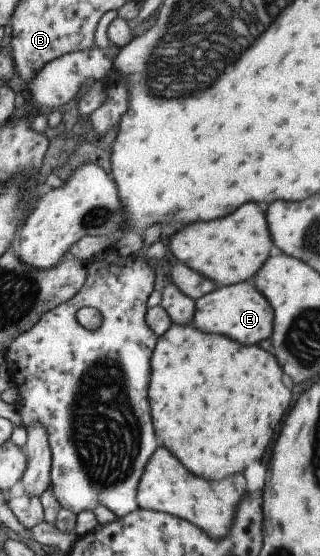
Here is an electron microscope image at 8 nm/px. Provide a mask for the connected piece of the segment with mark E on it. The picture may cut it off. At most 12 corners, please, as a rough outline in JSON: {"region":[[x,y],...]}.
{"region":[[252,282],[216,286],[194,304],[199,332],[238,344],[270,336],[274,316]]}

